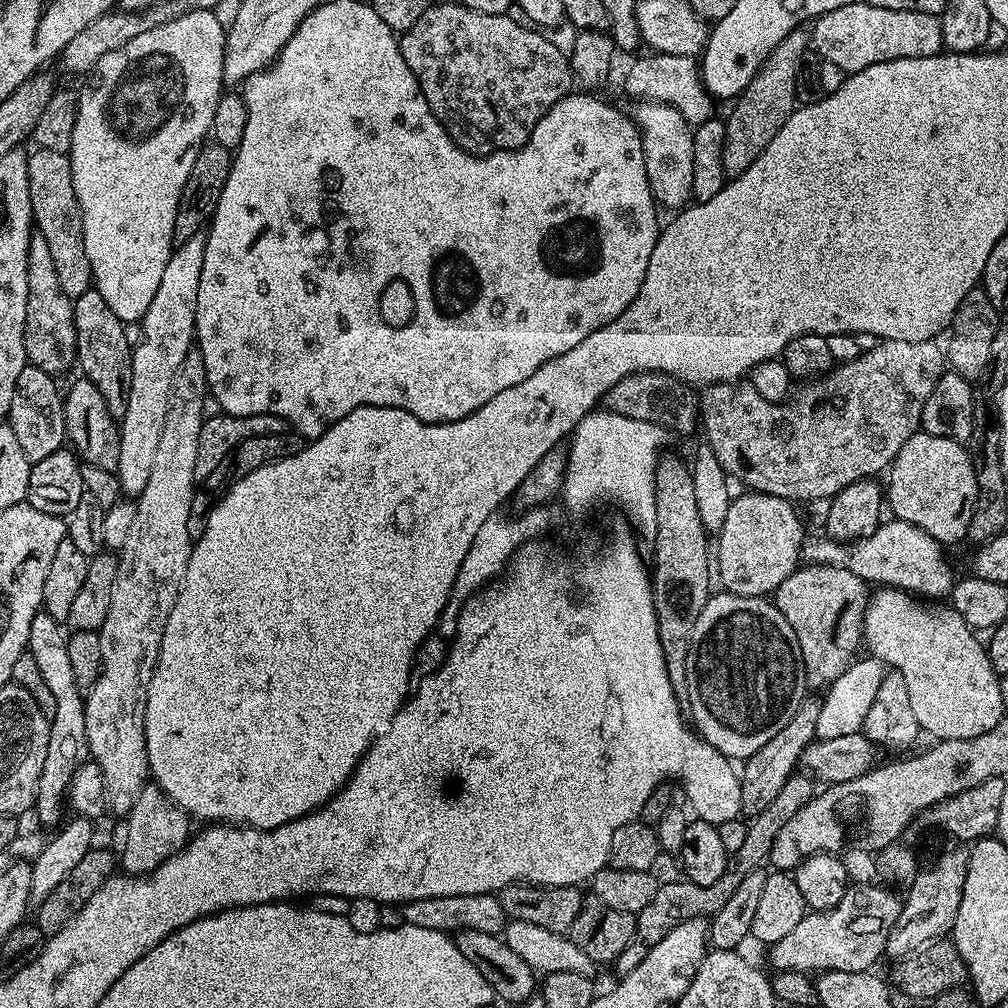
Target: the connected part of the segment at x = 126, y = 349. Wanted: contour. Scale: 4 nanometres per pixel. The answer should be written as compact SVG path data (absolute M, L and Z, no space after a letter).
M95 286L88 288L86 294L75 297L72 313L74 314L74 326L76 327L76 364L78 368L84 371L81 372L83 379L94 382L94 386L98 386L102 398L106 398L106 407L110 410L110 414L119 422L123 420L126 414L126 402L130 398L133 345L130 340L128 344L129 329L124 321L118 318L118 314L114 314L114 310L110 310L106 298L102 298L102 294Z

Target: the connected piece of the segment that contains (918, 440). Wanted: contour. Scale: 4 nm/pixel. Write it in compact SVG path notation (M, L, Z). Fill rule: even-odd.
M923 430L906 438L906 446L898 450L887 469L886 504L892 507L891 515L897 520L905 520L930 534L945 546L956 544L968 535L970 518L974 514L974 502L978 498L978 482L974 474L972 456L961 441L950 438L938 438L938 434L930 434Z

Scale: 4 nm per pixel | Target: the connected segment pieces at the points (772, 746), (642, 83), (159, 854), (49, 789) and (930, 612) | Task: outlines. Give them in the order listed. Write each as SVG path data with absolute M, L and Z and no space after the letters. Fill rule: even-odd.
M805 699L794 714L794 718L790 718L790 722L786 722L786 726L782 726L782 730L778 730L778 734L774 734L774 738L770 738L770 742L762 746L762 750L758 750L753 756L743 761L738 775L742 790L740 811L745 817L751 818L757 816L762 810L766 810L766 806L774 802L775 796L782 791L782 786L786 786L788 779L797 771L800 755L804 753L806 746L816 739L819 709L819 699Z
M661 52L647 55L634 61L624 76L624 88L630 95L637 96L635 99L640 102L653 100L659 104L669 104L671 108L679 110L692 126L713 119L714 97L700 76L697 57Z
M155 782L144 785L134 806L126 814L126 819L129 824L130 839L127 841L125 852L118 856L118 864L125 873L134 876L153 872L167 856L179 852L190 839L189 817L168 799Z
M43 610L34 614L34 622L30 622L30 638L26 651L34 658L38 670L42 670L42 678L46 678L46 686L54 694L56 703L56 709L50 717L48 726L50 742L46 746L46 762L42 765L42 778L38 778L34 813L36 812L37 818L44 824L59 825L64 808L66 812L68 787L72 784L76 771L90 756L86 738L85 697L78 682L74 682L74 673L70 671L68 636L61 620Z
M887 586L877 589L870 597L867 612L864 615L864 638L863 643L869 648L871 657L881 663L888 665L891 669L900 672L906 681L906 687L909 689L909 699L913 706L914 718L918 719L921 729L927 734L930 733L938 740L969 740L971 737L977 737L978 734L984 734L987 730L992 730L1000 720L1005 717L1006 709L1002 706L1002 694L999 673L994 671L990 664L987 647L982 640L976 638L977 633L969 627L965 619L957 611L951 608L951 605L936 606L934 602L923 602L916 599L911 593L904 592L898 588Z

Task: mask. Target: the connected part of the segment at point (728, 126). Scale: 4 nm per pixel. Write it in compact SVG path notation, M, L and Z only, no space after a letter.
M803 27L795 28L764 57L756 77L749 82L744 92L735 97L731 105L732 113L724 120L726 142L722 146L722 166L725 177L741 176L758 158L758 154L770 146L770 138L782 130L786 118L796 111L796 75L805 59L804 51L809 51L809 48L809 33Z

